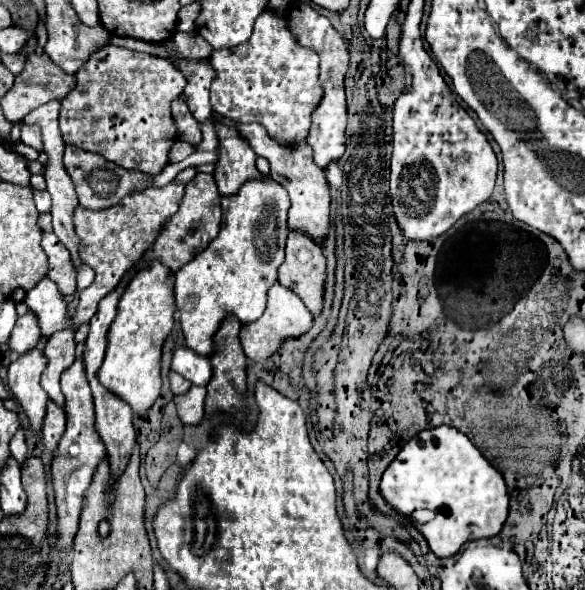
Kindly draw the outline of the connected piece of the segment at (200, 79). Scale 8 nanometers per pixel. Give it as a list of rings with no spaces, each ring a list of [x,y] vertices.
[[[198,61],[198,63],[174,63],[178,65],[178,69],[186,75],[188,85],[184,89],[184,93],[188,95],[188,109],[192,111],[192,115],[196,117],[198,123],[204,123],[210,115],[212,115],[212,107],[210,107],[210,83],[214,79],[214,71],[210,67],[208,61]]]

